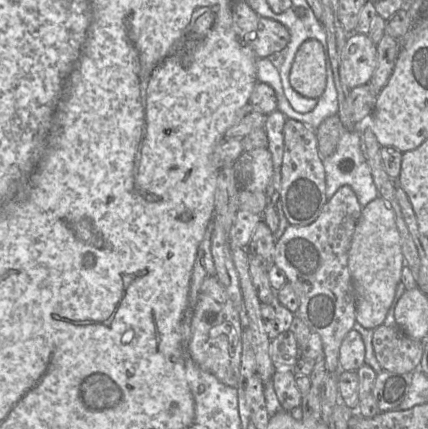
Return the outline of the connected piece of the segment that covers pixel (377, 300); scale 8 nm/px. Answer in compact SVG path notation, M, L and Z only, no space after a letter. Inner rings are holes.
M377 197L362 208L353 233L348 268L356 296L356 322L365 329L374 330L384 325L396 287L401 282L402 269L406 265L395 218L390 205Z

